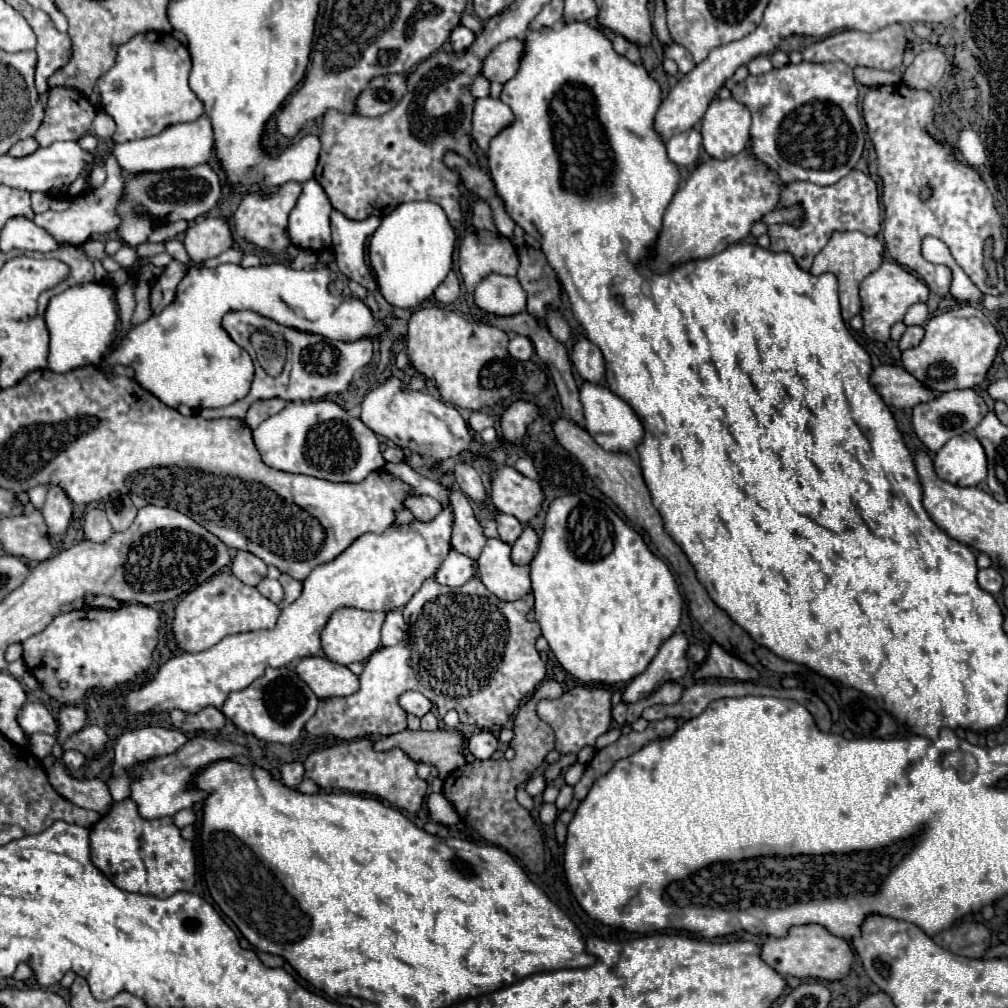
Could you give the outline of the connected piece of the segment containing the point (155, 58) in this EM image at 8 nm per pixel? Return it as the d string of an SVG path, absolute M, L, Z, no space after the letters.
M145 32L133 36L117 48L115 66L97 80L101 108L115 120L117 130L111 140L129 142L161 134L167 126L193 122L205 110L189 88L191 56L187 46L165 32Z

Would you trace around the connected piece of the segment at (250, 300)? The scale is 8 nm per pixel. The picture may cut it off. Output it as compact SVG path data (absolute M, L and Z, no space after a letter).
M278 263L251 268L241 268L233 264L207 268L207 266L193 264L187 270L185 278L181 278L175 300L161 314L155 314L147 322L133 326L127 338L117 340L113 352L105 358L105 362L131 366L135 370L137 382L141 382L145 390L149 390L169 408L177 408L179 404L187 404L193 410L229 406L231 402L245 398L253 382L253 362L249 354L230 338L221 325L223 316L229 310L255 310L271 320L277 320L283 326L293 326L303 332L313 332L313 334L321 334L325 338L343 340L343 342L357 342L361 338L379 338L381 334L387 332L387 330L381 330L381 324L377 324L377 318L373 316L373 312L363 300L331 296L327 290L331 280L333 280L333 272L327 268L293 270L289 266Z

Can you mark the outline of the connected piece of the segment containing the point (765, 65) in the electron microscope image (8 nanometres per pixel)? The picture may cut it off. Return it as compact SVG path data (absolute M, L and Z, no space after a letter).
M757 56L757 58L753 58L753 60L747 64L747 68L749 68L751 74L765 74L765 72L769 72L773 66L771 66L771 62L769 62L767 56Z

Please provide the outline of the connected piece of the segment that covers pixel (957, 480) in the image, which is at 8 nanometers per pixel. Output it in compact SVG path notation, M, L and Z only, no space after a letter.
M971 434L953 436L935 456L935 472L955 486L977 486L987 478L987 458Z

